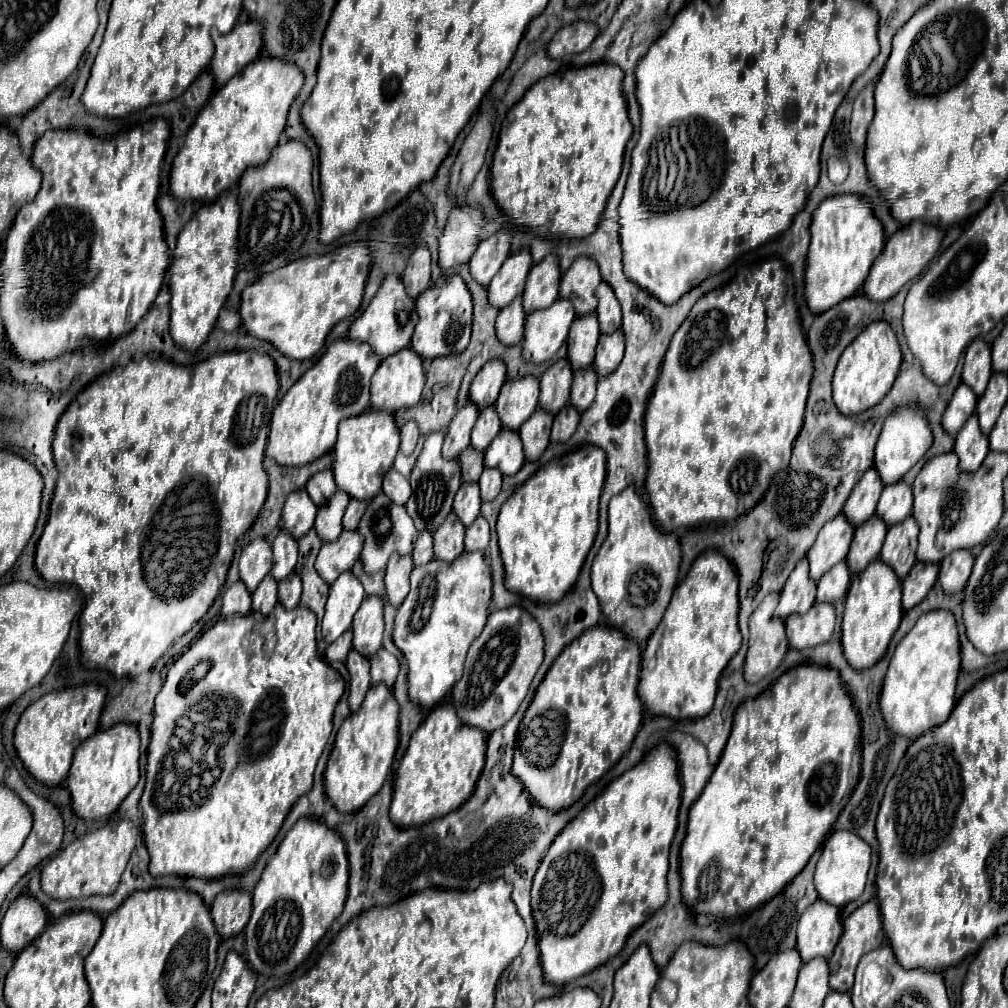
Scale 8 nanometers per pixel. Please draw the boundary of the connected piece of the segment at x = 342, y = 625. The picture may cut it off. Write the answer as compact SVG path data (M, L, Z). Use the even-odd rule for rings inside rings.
M344 572L330 586L326 614L322 620L322 636L330 644L352 626L352 618L364 600L364 588L352 572Z

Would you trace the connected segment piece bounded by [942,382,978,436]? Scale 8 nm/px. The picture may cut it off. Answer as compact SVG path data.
M962 382L956 388L956 392L954 392L944 416L942 416L944 430L950 436L954 436L962 428L962 424L968 420L968 416L972 416L976 412L976 402L978 402L978 398L976 398L974 390Z

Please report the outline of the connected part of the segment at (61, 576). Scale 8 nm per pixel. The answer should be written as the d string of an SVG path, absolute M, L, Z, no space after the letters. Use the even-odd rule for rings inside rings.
M254 350L224 352L220 356L212 356L189 366L174 364L162 358L156 360L142 358L138 362L128 362L124 368L112 368L110 372L98 376L72 400L72 404L60 416L54 434L54 460L56 468L60 470L60 478L56 482L54 498L50 502L48 524L36 546L36 568L46 582L70 582L80 586L80 590L86 594L86 608L80 614L80 628L82 628L80 648L82 648L82 664L86 668L96 666L106 668L118 678L144 674L158 662L158 658L174 644L176 638L184 636L194 626L194 622L198 622L208 612L226 580L236 540L252 526L266 500L268 476L262 468L262 460L268 442L272 402L276 400L276 394L278 394L276 364L268 354L258 354ZM250 388L252 388L252 422L248 410Z

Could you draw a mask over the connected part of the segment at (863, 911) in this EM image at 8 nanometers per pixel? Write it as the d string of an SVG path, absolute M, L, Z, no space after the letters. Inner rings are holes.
M872 898L860 908L856 908L846 920L844 920L844 936L840 938L840 944L836 946L834 954L830 956L830 988L838 992L848 992L854 982L854 970L858 960L868 954L870 950L878 948L884 942L884 928L882 928L882 918L880 918L880 908L878 902Z

